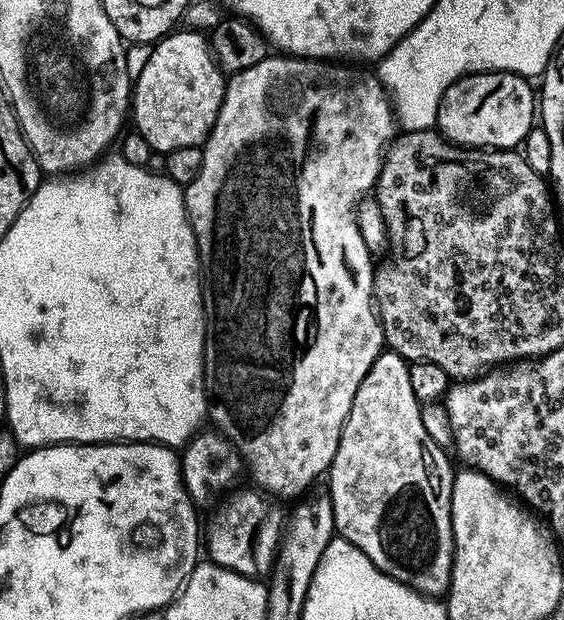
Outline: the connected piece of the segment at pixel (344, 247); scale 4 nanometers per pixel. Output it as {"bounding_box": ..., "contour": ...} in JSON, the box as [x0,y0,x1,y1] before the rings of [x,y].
{"bounding_box":[184,54,396,498],"contour":[[[270,54],[266,59],[256,62],[256,66],[248,66],[248,70],[240,70],[233,73],[226,81],[226,93],[222,99],[222,105],[218,111],[216,122],[212,126],[209,136],[206,137],[201,145],[202,149],[202,165],[200,166],[200,174],[196,174],[196,178],[191,184],[185,185],[184,195],[186,197],[186,215],[190,217],[190,229],[194,232],[196,238],[196,246],[198,247],[198,275],[202,281],[202,308],[204,315],[204,387],[206,389],[206,416],[216,429],[219,436],[227,440],[234,447],[238,454],[238,459],[250,471],[250,476],[255,480],[259,489],[265,490],[271,497],[274,496],[294,496],[298,498],[307,491],[313,480],[318,480],[327,475],[330,471],[330,463],[336,458],[336,446],[340,442],[340,434],[344,422],[348,418],[348,410],[352,406],[352,398],[356,398],[356,390],[360,386],[360,382],[364,382],[364,378],[368,374],[368,370],[372,366],[372,362],[376,362],[376,358],[384,350],[384,341],[382,339],[382,324],[378,320],[376,305],[374,302],[374,270],[375,265],[372,261],[372,255],[366,248],[364,238],[358,229],[358,218],[356,213],[359,210],[359,203],[371,195],[375,191],[378,182],[378,172],[382,169],[382,158],[388,145],[396,136],[396,121],[394,118],[394,110],[390,102],[389,96],[382,83],[378,81],[377,75],[373,71],[365,72],[362,66],[347,66],[342,62],[327,62],[325,60],[308,60],[291,56],[289,54]]]}

